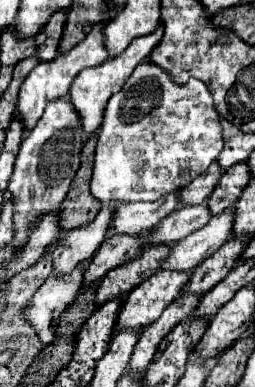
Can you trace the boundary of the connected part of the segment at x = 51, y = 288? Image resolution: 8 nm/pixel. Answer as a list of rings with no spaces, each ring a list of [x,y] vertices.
[[[79,264],[65,276],[49,276],[35,292],[31,306],[27,308],[27,316],[43,344],[49,344],[53,340],[53,330],[59,314],[75,300],[77,292],[81,290],[85,266],[87,264]]]

